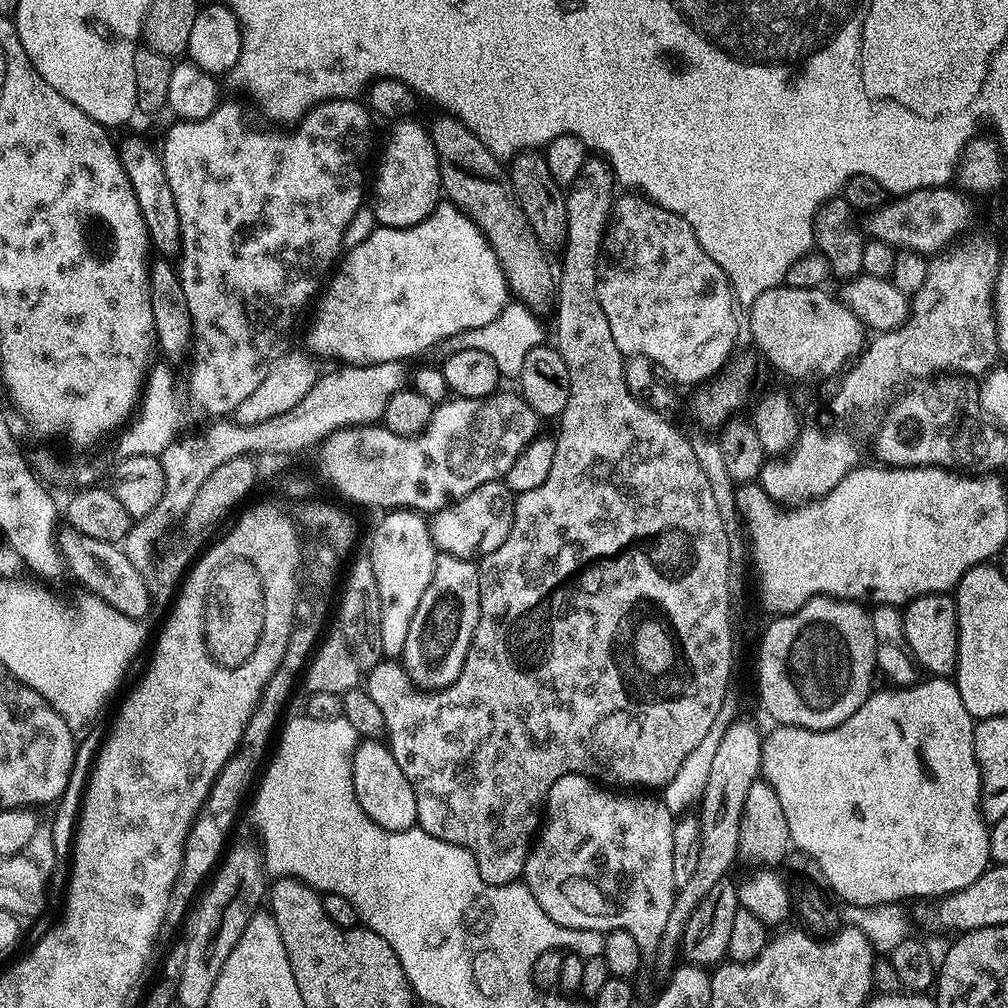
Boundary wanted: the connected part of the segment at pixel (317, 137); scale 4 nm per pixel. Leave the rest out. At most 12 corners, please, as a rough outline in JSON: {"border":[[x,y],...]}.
{"border":[[369,109],[164,136],[188,392],[228,418],[364,200]]}

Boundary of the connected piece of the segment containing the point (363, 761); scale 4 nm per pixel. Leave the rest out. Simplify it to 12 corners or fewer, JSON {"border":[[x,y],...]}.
{"border":[[387,743],[352,754],[358,806],[391,832],[417,827],[414,790]]}

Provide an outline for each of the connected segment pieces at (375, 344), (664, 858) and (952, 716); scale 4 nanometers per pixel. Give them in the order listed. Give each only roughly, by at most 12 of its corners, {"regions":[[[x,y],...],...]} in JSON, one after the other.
{"regions":[[[437,203],[343,253],[307,347],[405,362],[510,303],[472,217]],[[550,786],[523,884],[564,928],[661,955],[674,813]],[[948,678],[762,740],[790,838],[845,905],[990,866]]]}

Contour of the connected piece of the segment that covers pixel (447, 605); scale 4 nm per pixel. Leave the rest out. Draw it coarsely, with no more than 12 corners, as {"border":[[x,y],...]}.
{"border":[[437,555],[402,663],[417,688],[462,674],[480,569]]}

